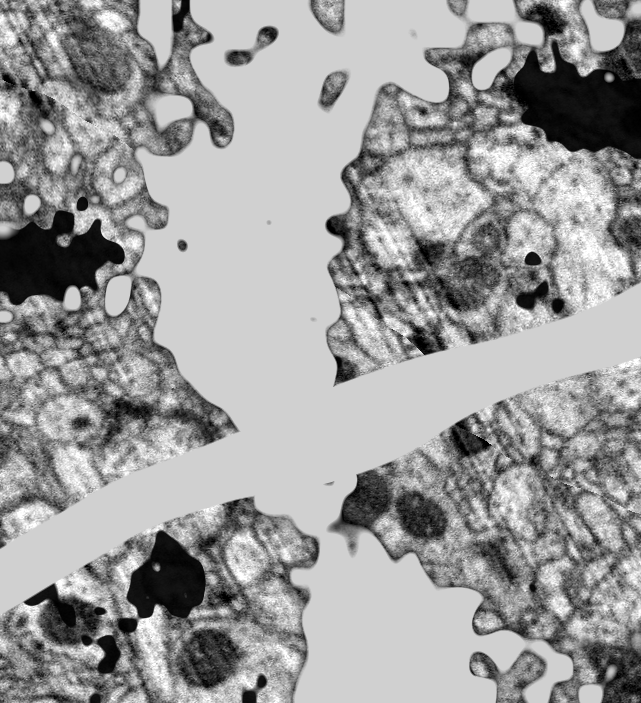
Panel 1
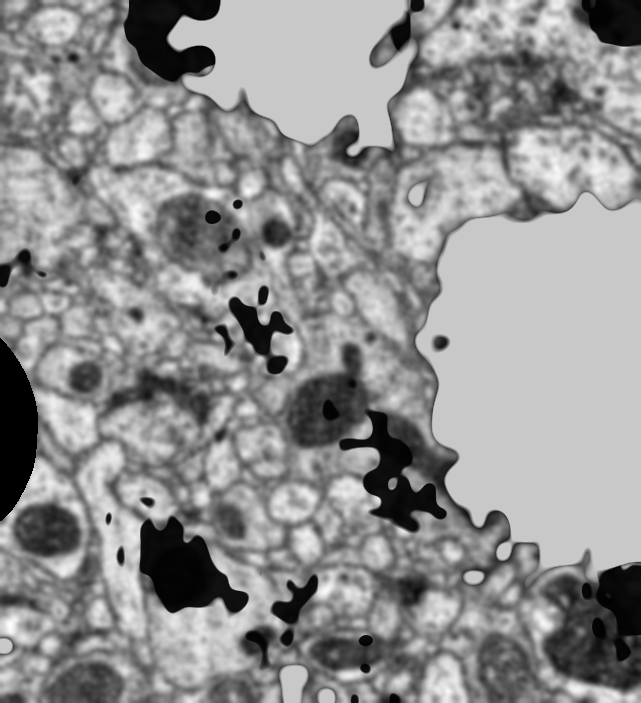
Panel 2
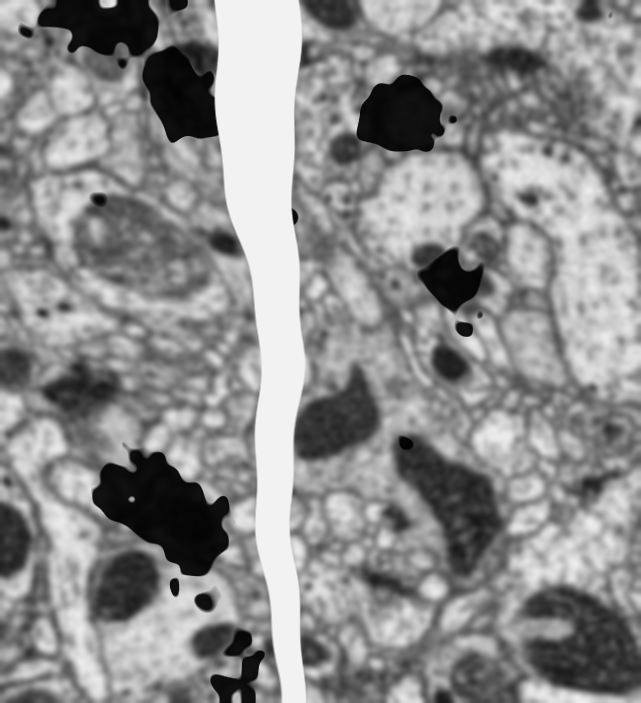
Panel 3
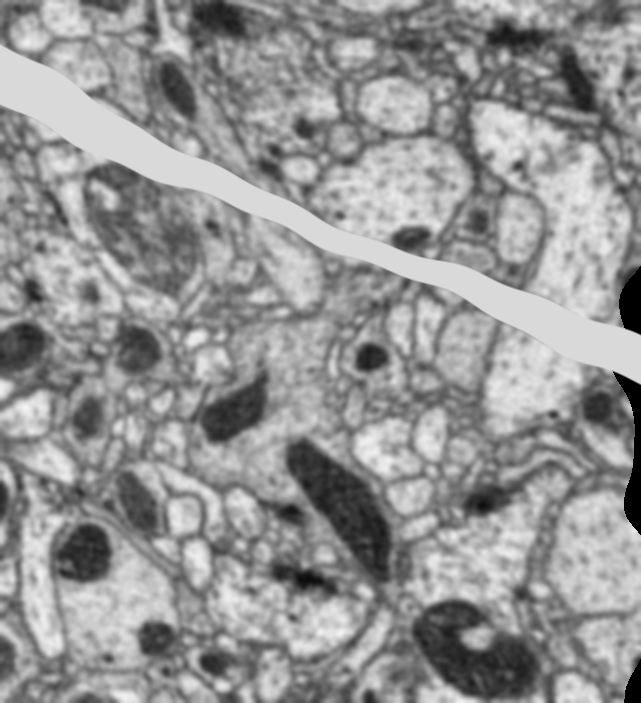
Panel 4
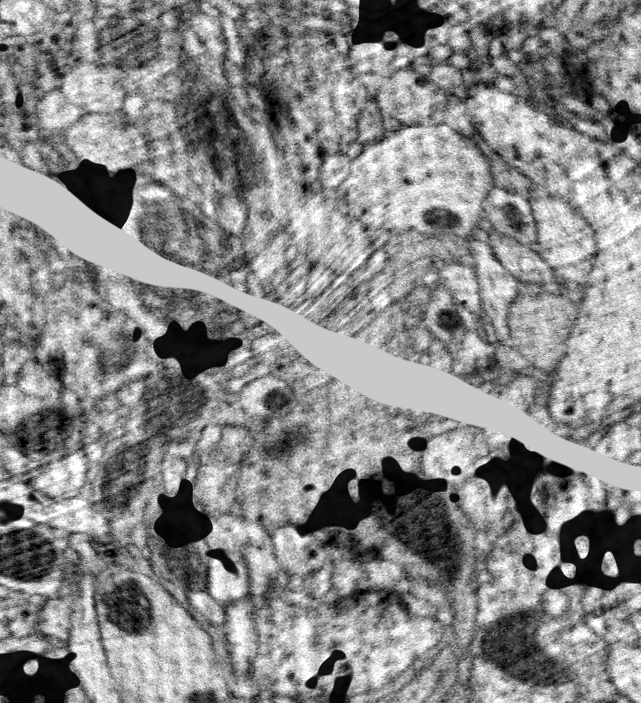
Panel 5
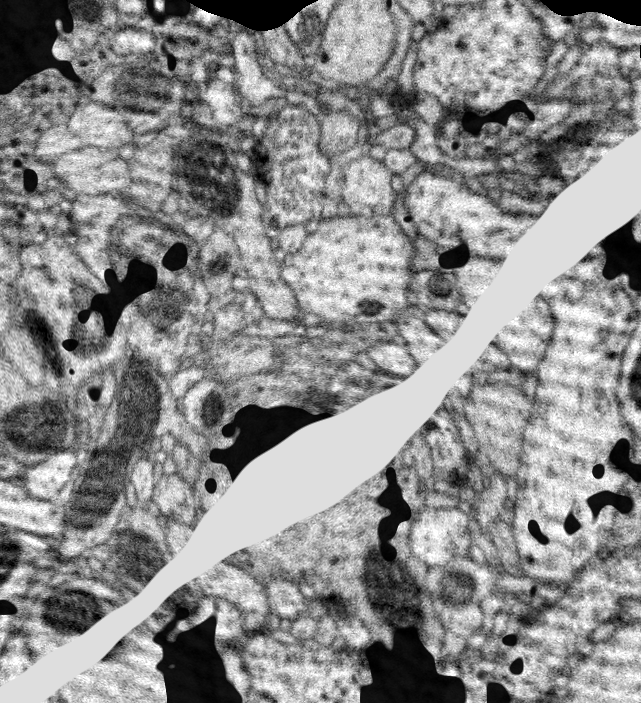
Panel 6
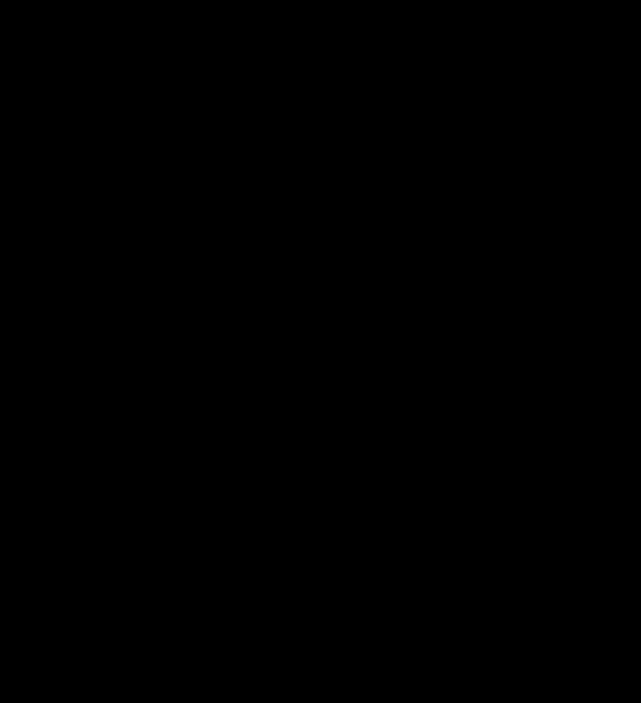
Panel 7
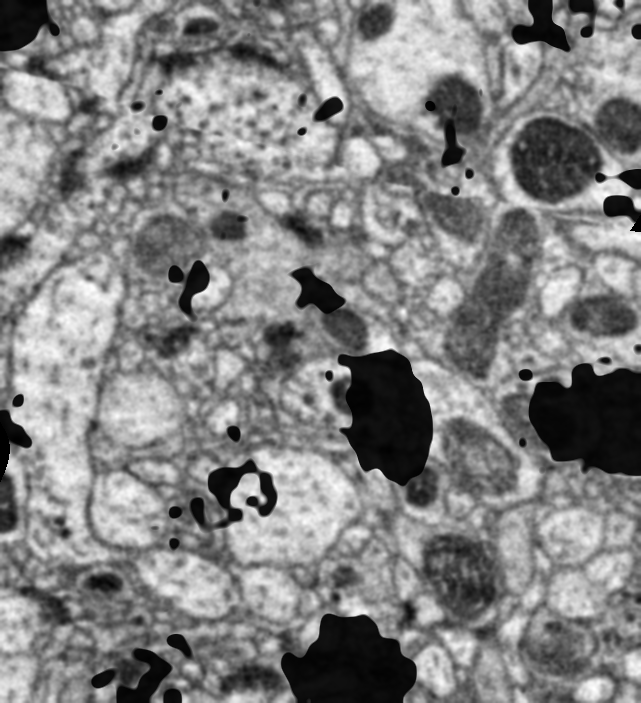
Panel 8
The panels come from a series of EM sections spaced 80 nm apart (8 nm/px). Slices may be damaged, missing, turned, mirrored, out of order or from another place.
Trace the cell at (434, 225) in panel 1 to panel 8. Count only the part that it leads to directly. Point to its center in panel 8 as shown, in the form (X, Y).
(282, 505)

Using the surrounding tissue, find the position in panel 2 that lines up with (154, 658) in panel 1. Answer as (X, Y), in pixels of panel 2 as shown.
(124, 570)

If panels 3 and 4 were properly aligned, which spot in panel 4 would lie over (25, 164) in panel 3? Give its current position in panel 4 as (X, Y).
(14, 127)

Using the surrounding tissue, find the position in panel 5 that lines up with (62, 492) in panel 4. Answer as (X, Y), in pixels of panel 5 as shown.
(101, 545)

